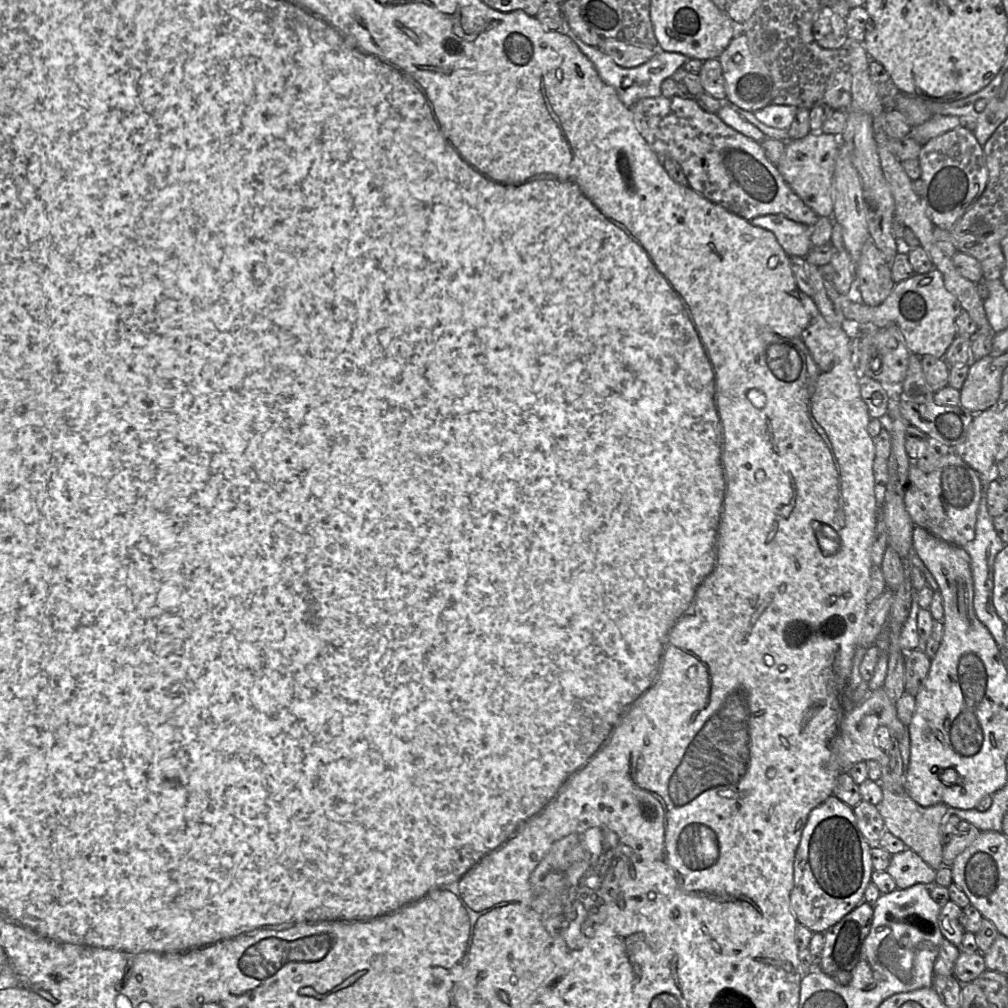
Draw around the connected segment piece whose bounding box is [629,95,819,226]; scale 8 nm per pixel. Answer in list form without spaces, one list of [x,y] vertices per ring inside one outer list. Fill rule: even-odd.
[[[693,97],[642,98],[631,106],[630,111],[636,129],[650,148],[660,157],[676,160],[689,186],[708,200],[717,203],[736,215],[752,220],[754,217],[767,214],[783,214],[795,222],[813,226],[819,219],[817,213],[808,207],[790,188],[775,164],[771,163],[761,144],[725,124],[716,113],[703,110]]]

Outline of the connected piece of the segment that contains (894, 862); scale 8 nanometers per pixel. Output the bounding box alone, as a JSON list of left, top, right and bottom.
[886,848,937,889]

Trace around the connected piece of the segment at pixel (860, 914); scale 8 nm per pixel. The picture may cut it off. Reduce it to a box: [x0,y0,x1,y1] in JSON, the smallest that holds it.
[819,901,874,976]

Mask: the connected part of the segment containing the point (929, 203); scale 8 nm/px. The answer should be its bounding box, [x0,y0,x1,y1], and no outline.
[918,126,988,230]

